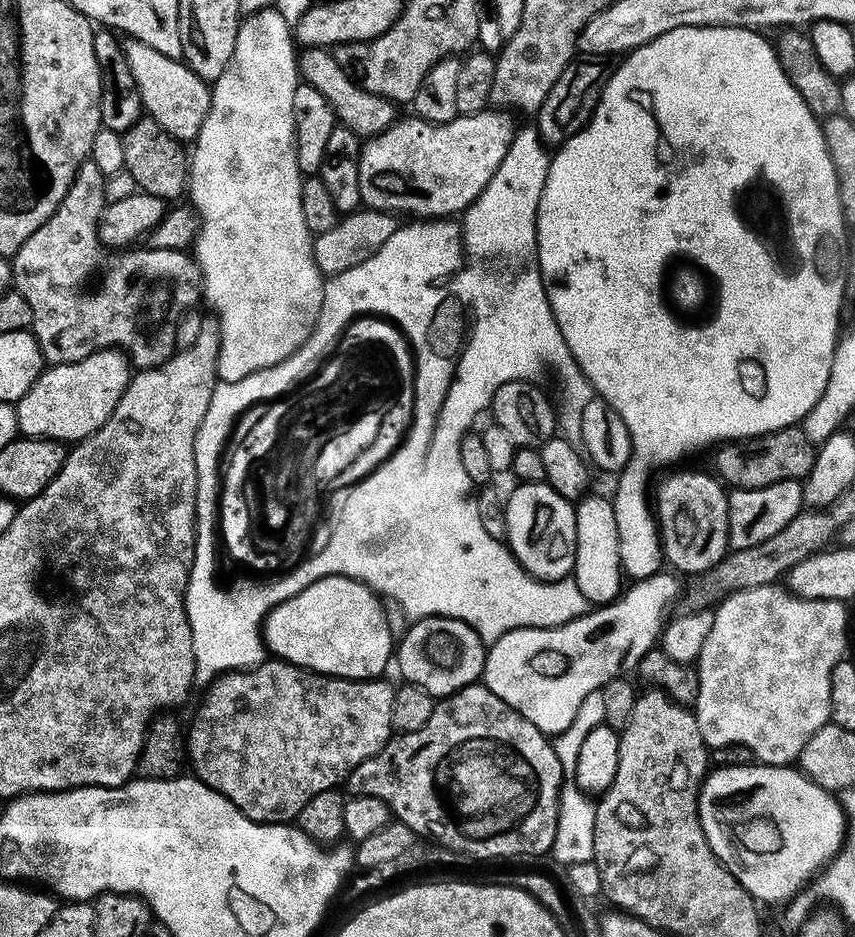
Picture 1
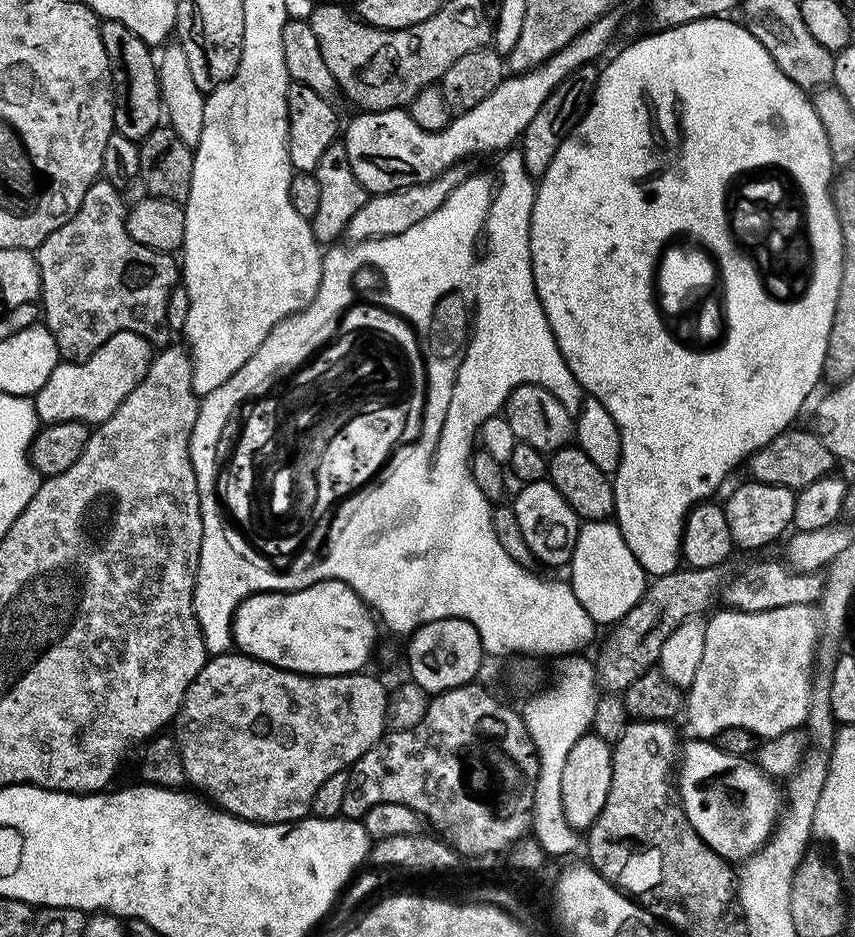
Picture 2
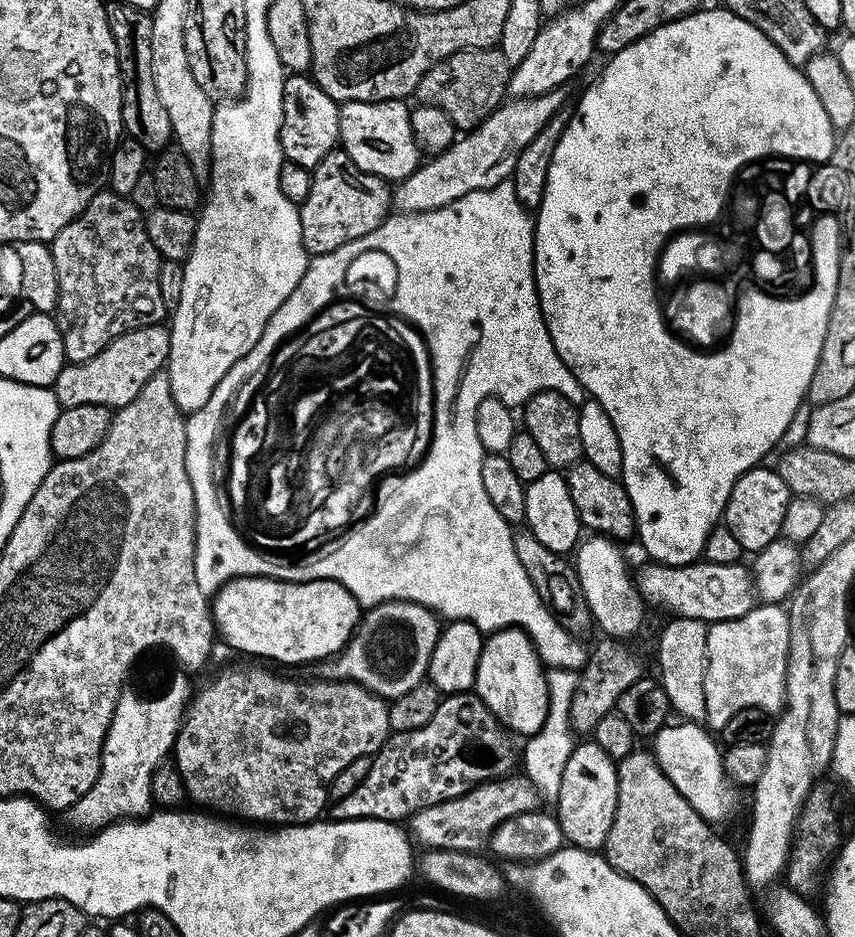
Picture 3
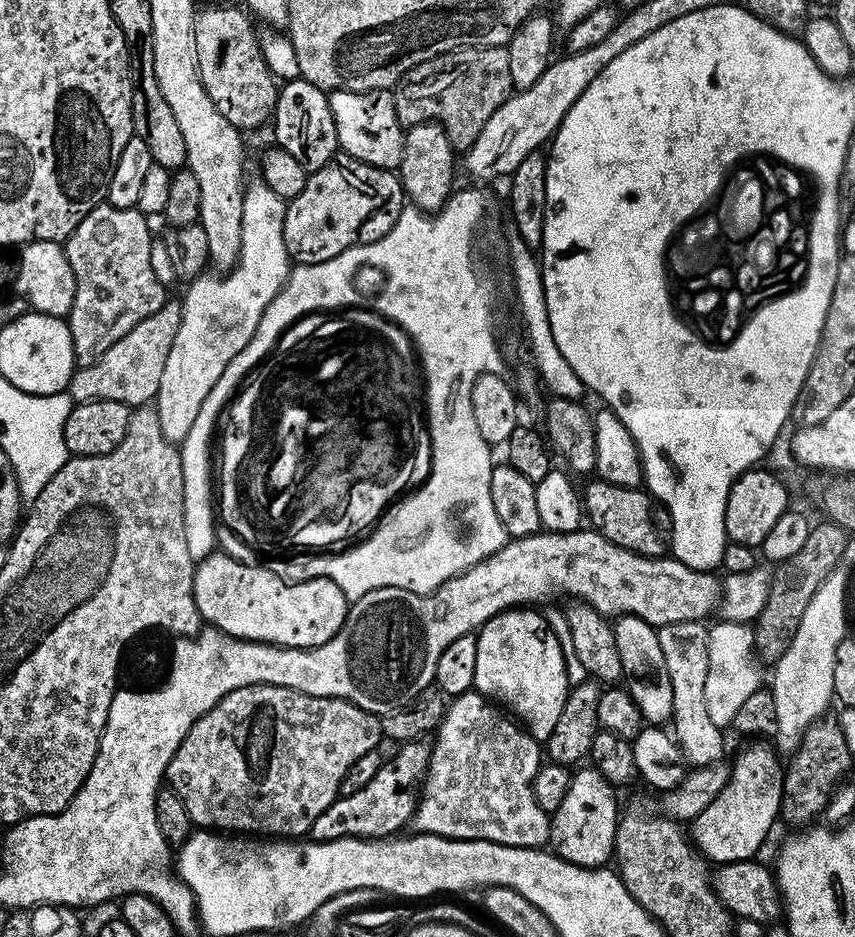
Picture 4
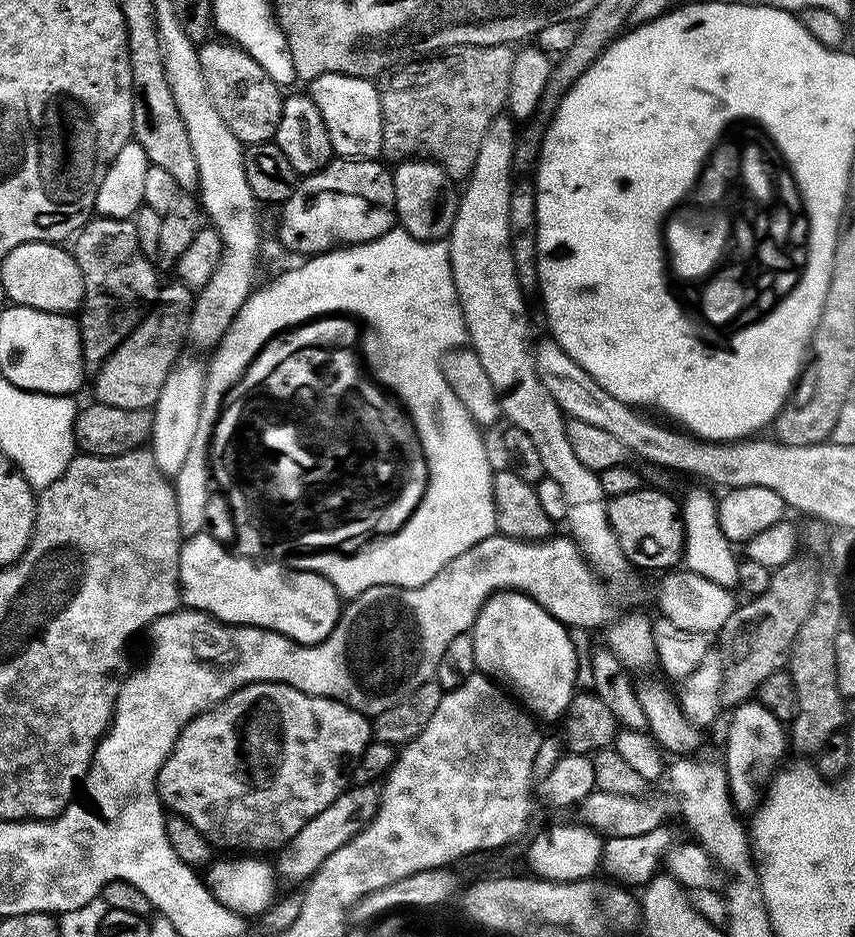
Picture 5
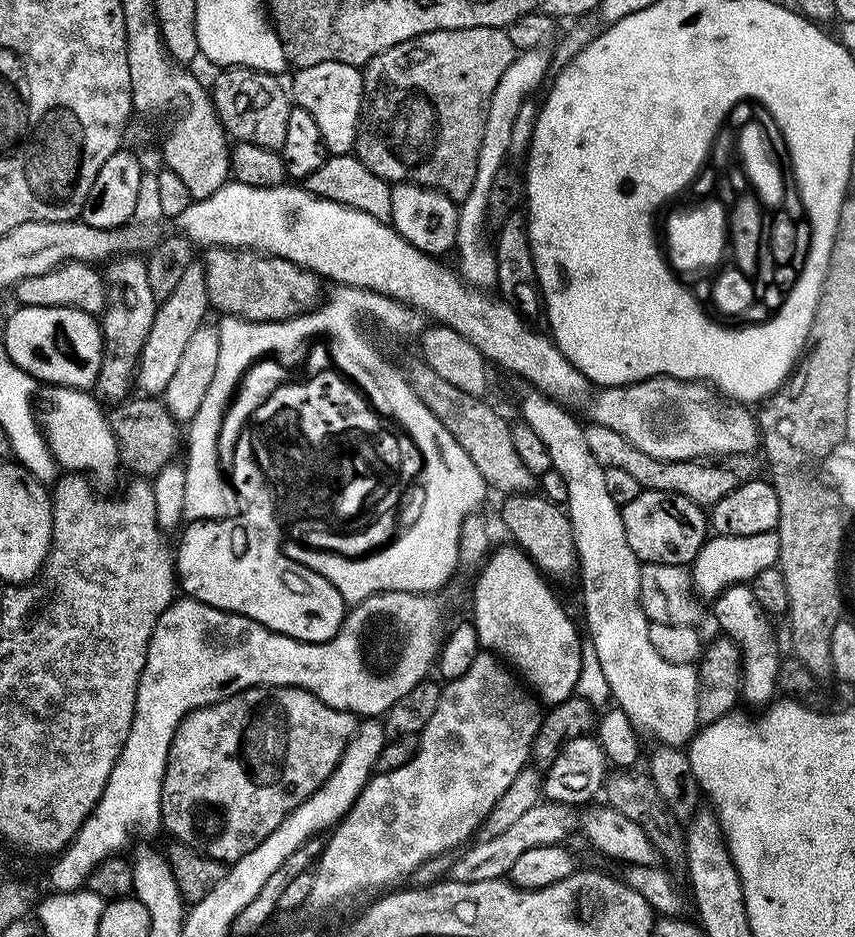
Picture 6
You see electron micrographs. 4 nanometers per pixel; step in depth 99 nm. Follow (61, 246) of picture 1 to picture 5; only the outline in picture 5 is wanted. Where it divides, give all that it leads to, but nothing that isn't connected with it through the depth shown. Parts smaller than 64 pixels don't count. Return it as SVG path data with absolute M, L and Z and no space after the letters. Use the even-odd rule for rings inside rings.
M96 216L89 219L88 223L76 233L74 243L76 245L71 245L70 251L75 256L84 279L84 307L78 313L80 345L84 348L85 361L89 365L99 366L134 331L136 325L144 319L146 315L144 300L152 302L157 299L157 269L154 267L153 261L144 256L140 249L136 226L132 220L115 220L105 216Z

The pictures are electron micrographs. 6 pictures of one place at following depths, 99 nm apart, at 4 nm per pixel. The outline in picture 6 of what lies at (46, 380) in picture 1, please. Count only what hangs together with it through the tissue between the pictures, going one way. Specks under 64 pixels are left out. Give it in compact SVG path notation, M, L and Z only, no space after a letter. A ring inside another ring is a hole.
M193 262L186 266L186 274L178 282L174 294L166 298L156 309L154 326L150 326L150 334L146 338L146 346L142 346L140 365L136 367L135 387L143 395L153 398L159 397L170 386L170 378L182 359L190 338L194 338L194 330L198 330L205 323L204 315L210 312L206 278L203 263Z

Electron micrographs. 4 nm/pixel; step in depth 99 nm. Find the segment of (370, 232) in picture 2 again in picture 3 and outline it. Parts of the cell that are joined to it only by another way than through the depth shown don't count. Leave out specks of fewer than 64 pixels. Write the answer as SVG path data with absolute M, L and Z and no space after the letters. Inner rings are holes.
M553 90L541 96L512 98L495 108L477 128L465 131L445 152L425 159L414 174L399 181L392 194L393 209L400 214L438 210L466 194L505 183L514 166L518 166L518 154L522 154L522 150L530 146L534 134L565 107L562 93Z

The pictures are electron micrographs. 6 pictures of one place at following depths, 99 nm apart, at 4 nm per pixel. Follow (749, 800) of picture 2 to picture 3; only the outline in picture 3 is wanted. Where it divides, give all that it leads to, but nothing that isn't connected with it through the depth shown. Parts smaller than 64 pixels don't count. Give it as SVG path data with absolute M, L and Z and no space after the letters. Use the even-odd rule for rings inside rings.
M669 722L656 733L651 741L650 751L656 757L658 766L670 782L694 806L703 820L717 822L724 816L720 805L720 776L722 777L722 748L712 741L713 733L700 722Z

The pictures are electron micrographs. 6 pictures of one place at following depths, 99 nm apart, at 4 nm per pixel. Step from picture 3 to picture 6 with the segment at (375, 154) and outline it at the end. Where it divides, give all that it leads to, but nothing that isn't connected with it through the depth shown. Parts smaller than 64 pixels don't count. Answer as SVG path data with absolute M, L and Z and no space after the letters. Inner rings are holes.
M324 61L292 72L290 96L295 107L306 110L322 130L322 142L334 156L347 156L356 147L356 134L362 123L364 74L359 67L346 62Z

